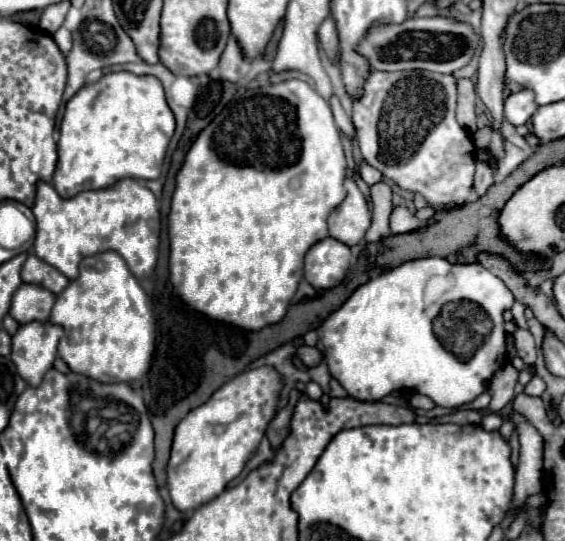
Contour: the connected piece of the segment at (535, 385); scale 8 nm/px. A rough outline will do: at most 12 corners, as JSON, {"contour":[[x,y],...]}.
{"contour":[[538,375],[530,379],[524,387],[526,395],[536,397],[546,389]]}

